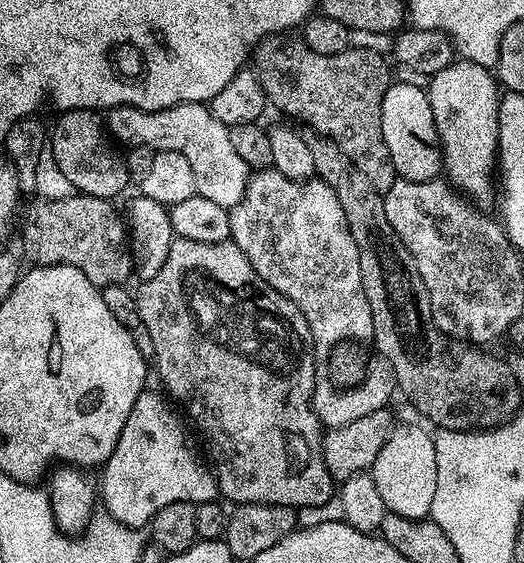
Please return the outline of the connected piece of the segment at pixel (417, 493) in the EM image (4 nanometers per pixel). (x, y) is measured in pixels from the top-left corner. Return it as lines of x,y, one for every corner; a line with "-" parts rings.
415,424
398,425
391,431
369,473
390,513
406,519
427,518
437,490
436,446
432,433

